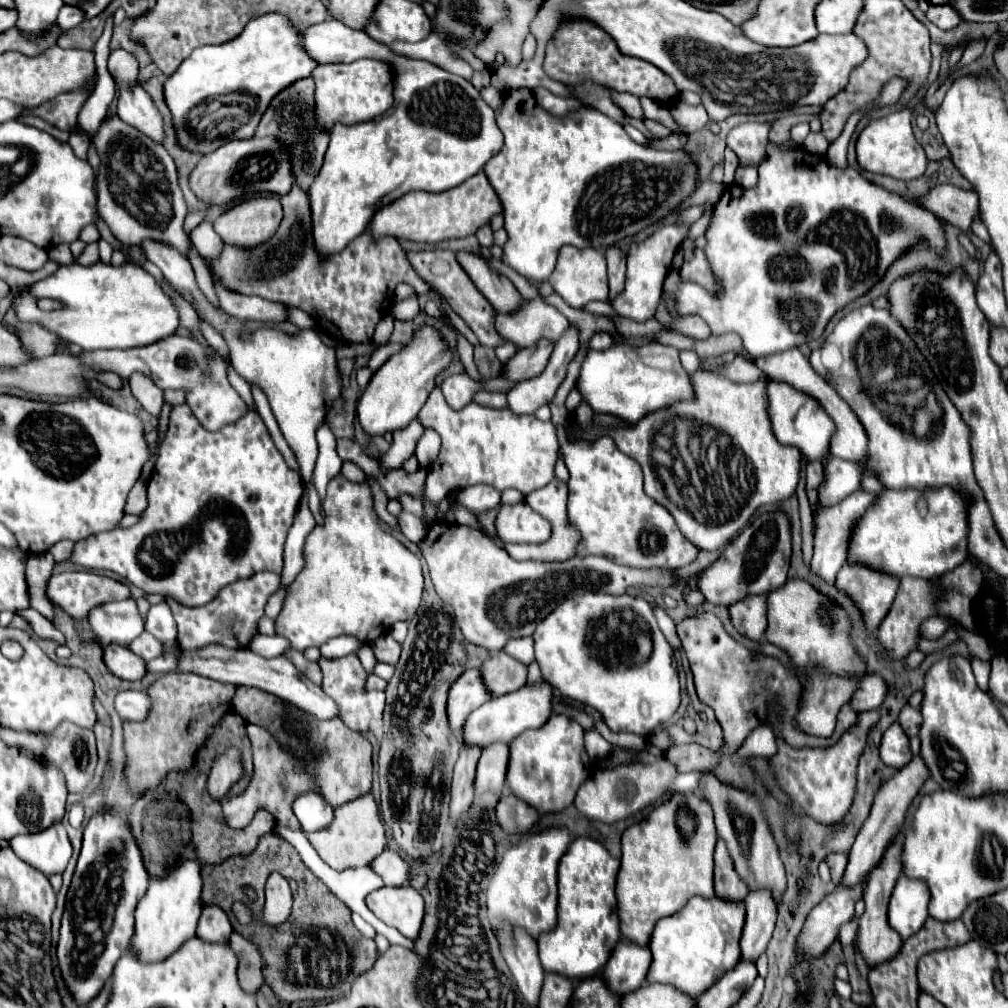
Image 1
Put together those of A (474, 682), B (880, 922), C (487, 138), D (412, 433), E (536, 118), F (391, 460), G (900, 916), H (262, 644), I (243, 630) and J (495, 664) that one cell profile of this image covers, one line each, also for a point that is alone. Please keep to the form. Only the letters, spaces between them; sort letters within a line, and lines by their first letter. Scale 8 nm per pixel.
A
B
C
D F
E
G
H
I
J

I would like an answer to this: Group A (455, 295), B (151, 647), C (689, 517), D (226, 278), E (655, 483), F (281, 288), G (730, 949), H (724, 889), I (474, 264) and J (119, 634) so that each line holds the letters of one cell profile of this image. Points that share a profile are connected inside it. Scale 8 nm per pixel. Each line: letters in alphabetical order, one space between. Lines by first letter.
A
B
C E
D F
G
H
I
J

